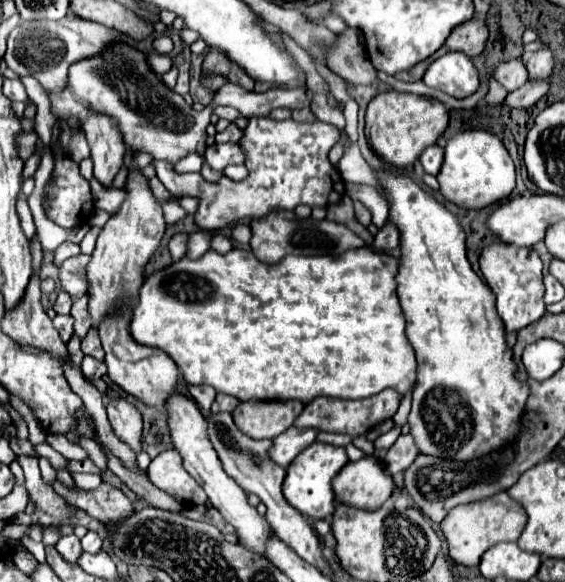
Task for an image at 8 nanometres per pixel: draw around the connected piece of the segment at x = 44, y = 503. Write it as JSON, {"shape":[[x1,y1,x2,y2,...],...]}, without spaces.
{"shape":[[18,456,20,466,25,476,25,489,29,493,29,499,35,503,35,507,43,513,47,513,55,523,65,525,73,519,77,519,77,511,59,497,49,483,43,481,38,459,30,456]]}

